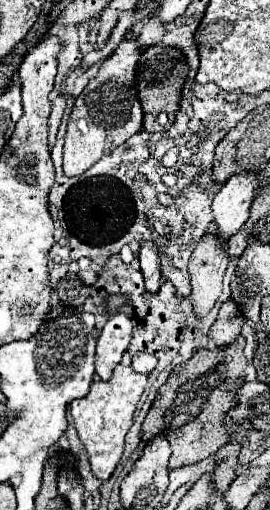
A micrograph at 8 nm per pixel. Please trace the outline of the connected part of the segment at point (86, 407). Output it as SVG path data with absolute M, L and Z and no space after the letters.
M124 357L124 361L114 369L114 375L110 381L94 381L92 389L86 397L76 399L70 403L70 413L74 417L74 427L80 435L80 441L84 443L88 455L92 473L100 481L108 481L112 471L116 469L122 451L124 451L124 435L132 427L136 403L140 401L140 395L146 387L146 375L140 375L132 369L130 357Z

